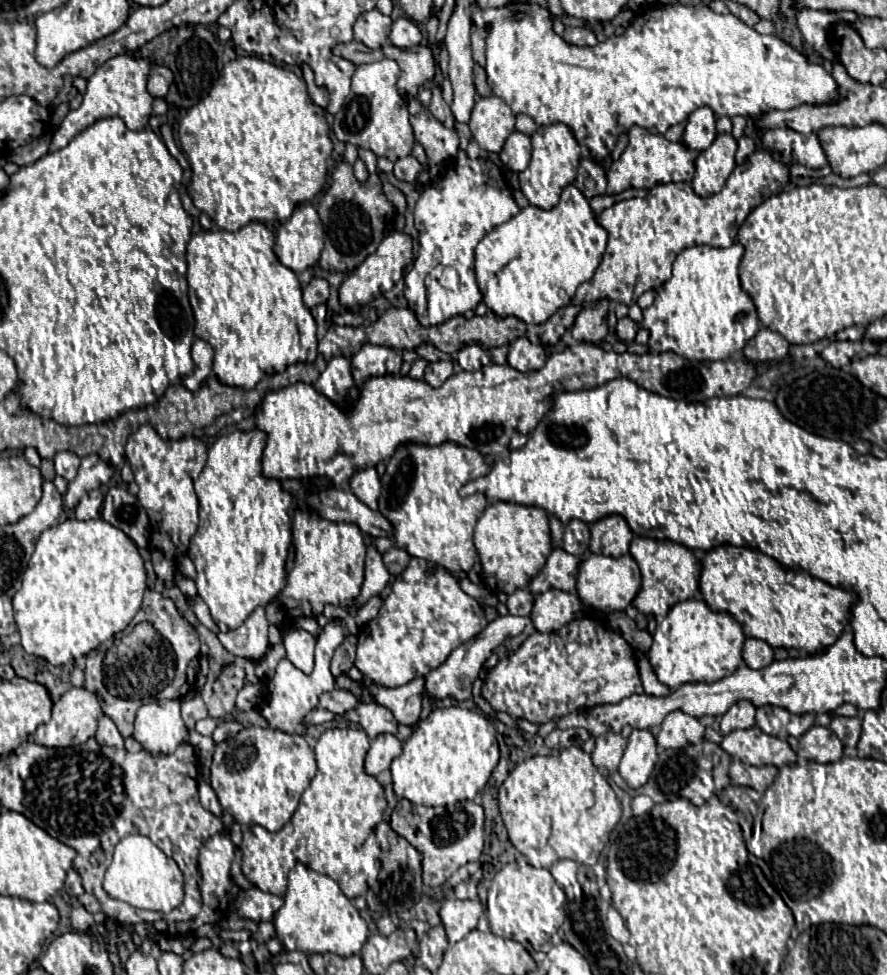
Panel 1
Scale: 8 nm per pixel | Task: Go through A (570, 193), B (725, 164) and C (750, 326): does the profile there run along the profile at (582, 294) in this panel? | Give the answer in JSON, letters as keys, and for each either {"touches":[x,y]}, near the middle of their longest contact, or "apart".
{"A":{"touches":[601,258]},"B":{"touches":[712,193]},"C":{"touches":[690,247]}}

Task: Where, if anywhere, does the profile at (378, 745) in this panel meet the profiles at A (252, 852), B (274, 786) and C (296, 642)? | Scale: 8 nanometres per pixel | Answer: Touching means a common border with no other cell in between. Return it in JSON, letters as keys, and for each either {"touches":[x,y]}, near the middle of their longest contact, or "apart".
{"A":{"touches":[364,761]},"B":"apart","C":"apart"}

